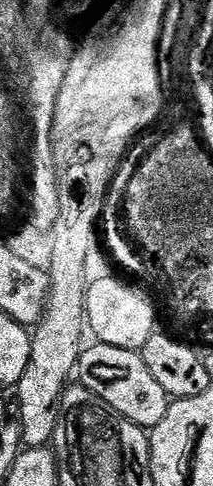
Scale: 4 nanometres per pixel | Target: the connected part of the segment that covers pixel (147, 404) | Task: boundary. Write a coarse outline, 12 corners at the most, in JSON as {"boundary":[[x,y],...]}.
{"boundary":[[94,342],[80,386],[136,427],[167,417],[171,397],[140,354]]}

